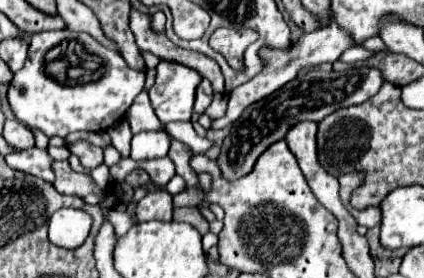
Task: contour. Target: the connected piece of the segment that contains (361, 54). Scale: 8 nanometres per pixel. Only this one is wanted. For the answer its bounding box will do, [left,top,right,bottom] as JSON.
[341,48,375,62]

